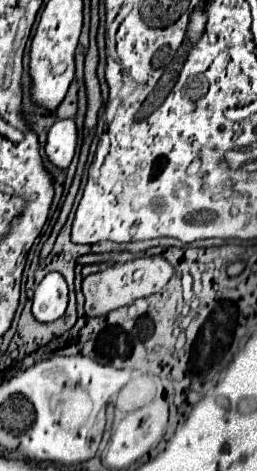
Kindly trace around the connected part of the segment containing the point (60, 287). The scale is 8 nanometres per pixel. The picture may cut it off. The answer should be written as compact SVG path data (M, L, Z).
M49 273L33 295L31 313L39 323L51 323L59 319L67 309L67 283L63 275Z

